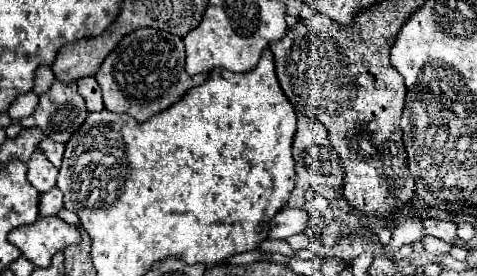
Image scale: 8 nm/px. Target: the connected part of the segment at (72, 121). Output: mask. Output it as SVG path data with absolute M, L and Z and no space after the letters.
M54 81L52 89L40 95L40 103L34 115L24 117L20 123L26 129L40 129L44 135L58 143L66 143L72 137L72 133L76 133L82 127L86 115L88 111L84 107L84 99L76 91L76 85L64 85L60 81Z

